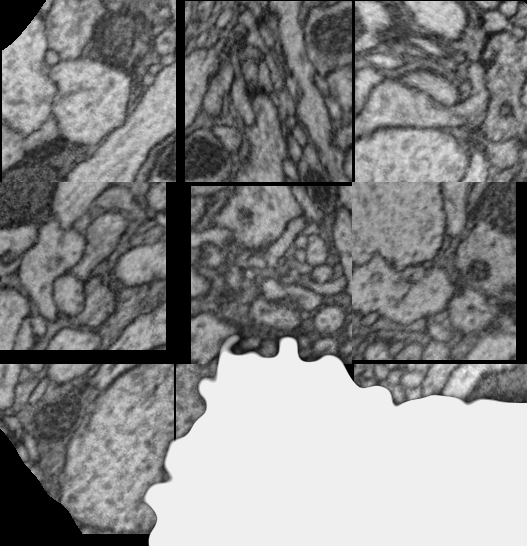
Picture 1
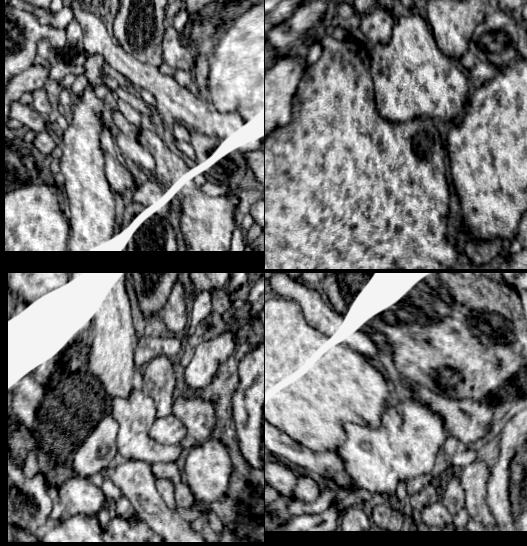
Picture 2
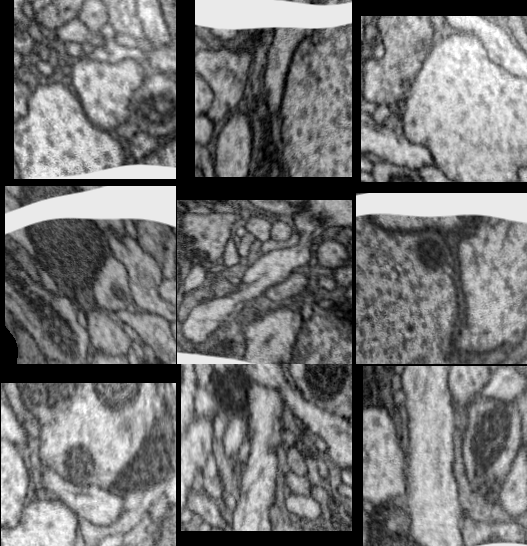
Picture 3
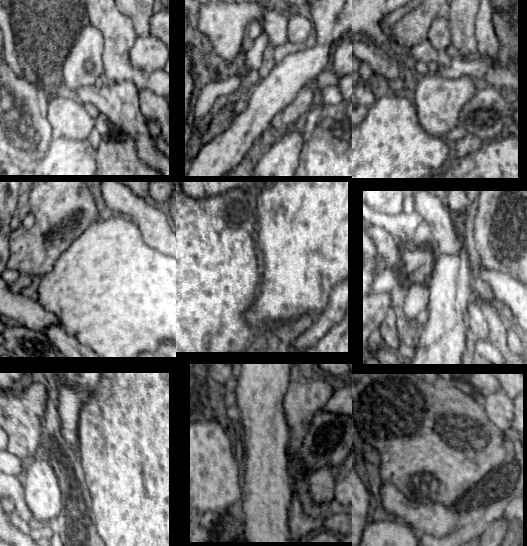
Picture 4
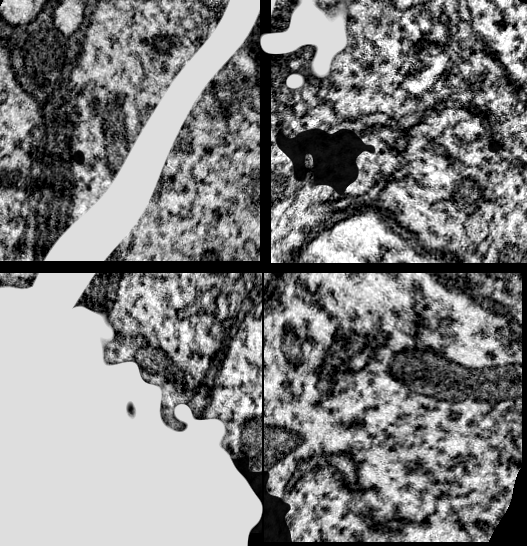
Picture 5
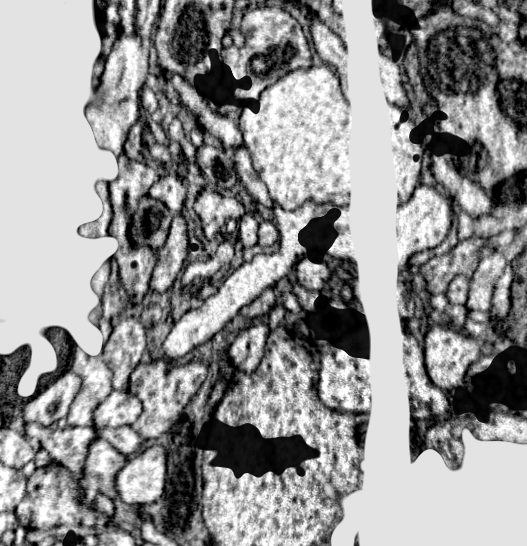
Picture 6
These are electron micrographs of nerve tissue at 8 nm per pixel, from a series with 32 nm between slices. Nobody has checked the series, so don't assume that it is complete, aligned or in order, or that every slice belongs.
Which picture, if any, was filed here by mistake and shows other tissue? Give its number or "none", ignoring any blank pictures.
5

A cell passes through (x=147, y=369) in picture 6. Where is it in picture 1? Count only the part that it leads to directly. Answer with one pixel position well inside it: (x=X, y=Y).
(x=98, y=300)

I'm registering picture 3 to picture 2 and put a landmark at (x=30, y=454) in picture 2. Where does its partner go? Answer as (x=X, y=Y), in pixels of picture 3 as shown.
(x=47, y=279)

